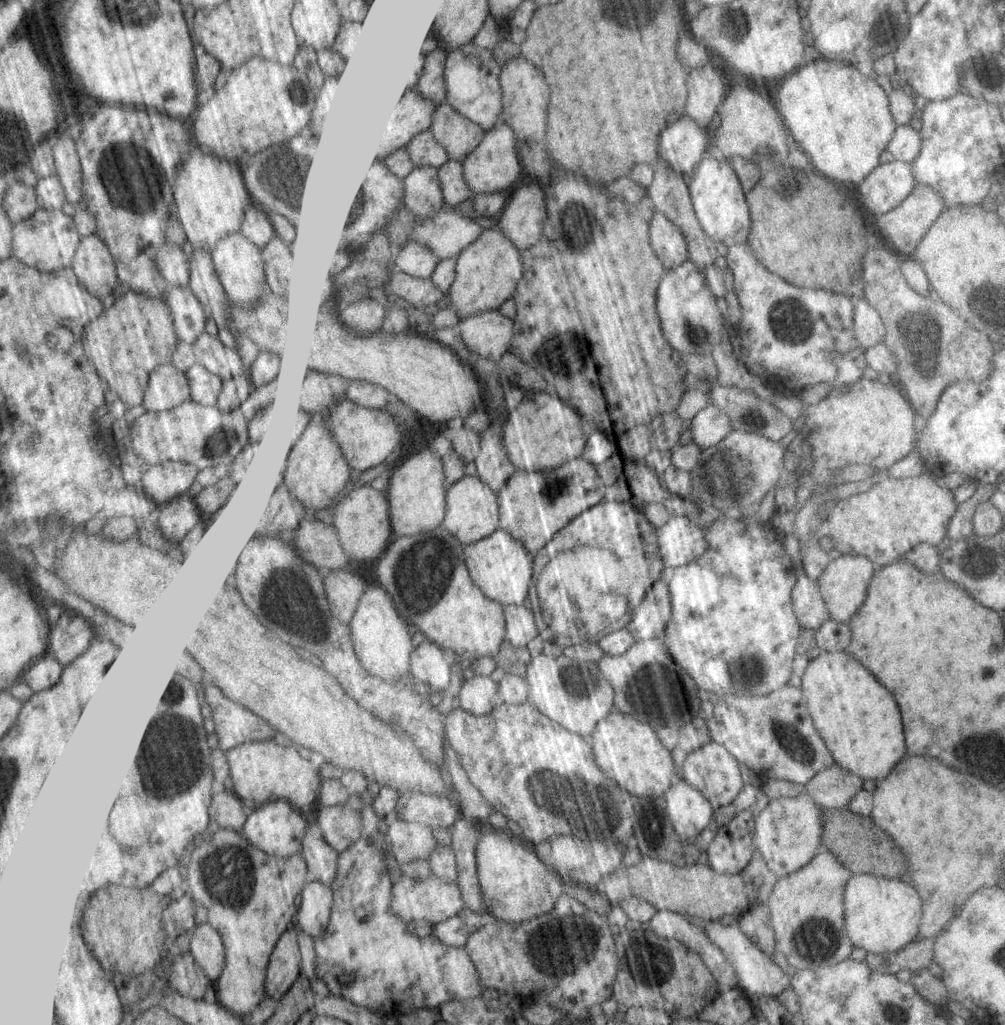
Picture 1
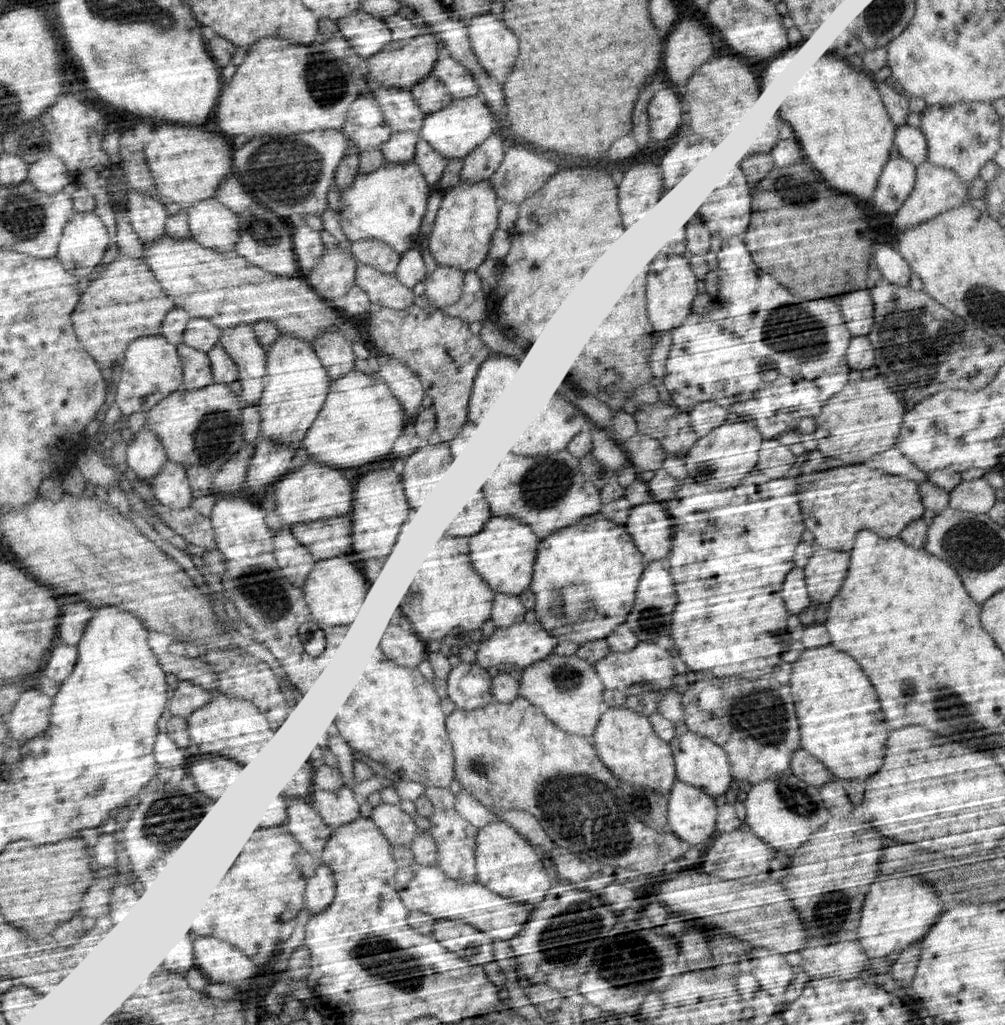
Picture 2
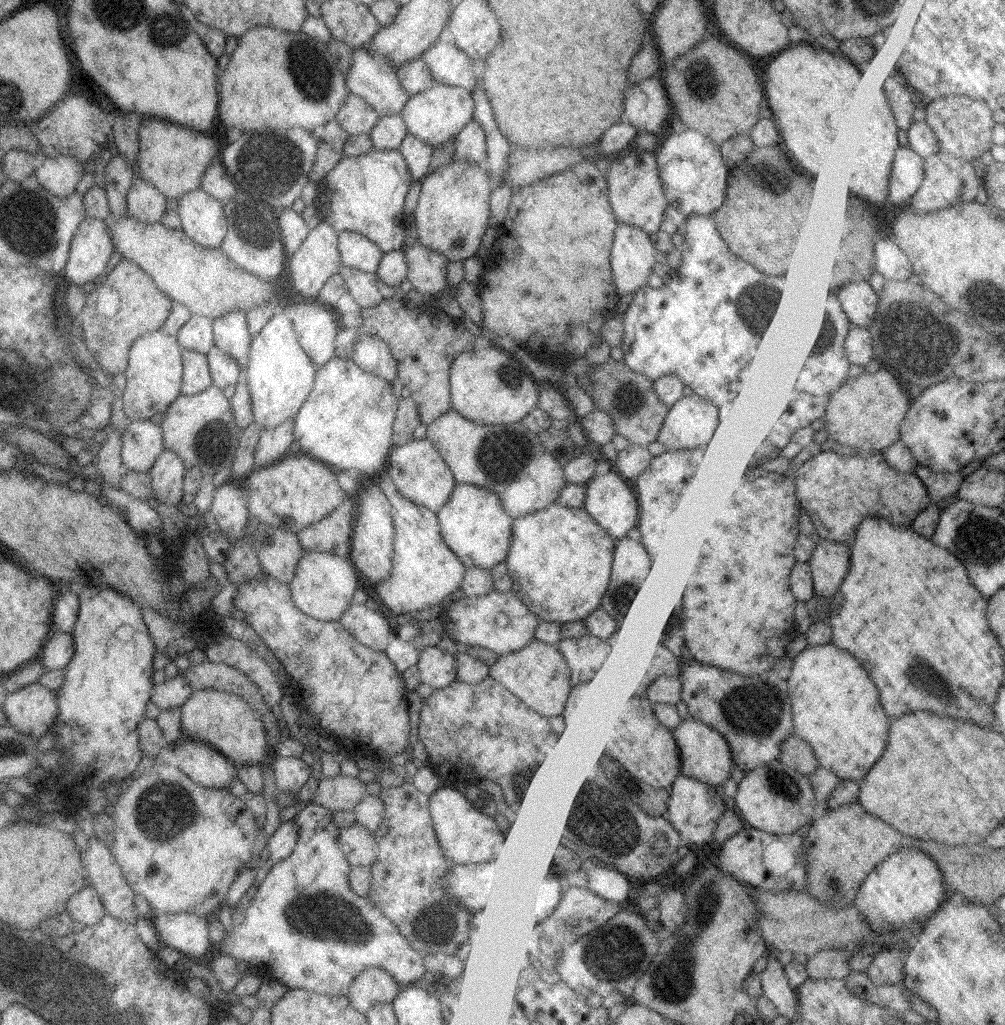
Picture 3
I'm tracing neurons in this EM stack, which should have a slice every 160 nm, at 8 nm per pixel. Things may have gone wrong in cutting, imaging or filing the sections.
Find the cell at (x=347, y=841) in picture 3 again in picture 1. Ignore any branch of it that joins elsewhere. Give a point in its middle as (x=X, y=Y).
(x=433, y=900)

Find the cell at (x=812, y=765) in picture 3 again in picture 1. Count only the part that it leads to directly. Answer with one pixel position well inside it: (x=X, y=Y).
(x=835, y=787)

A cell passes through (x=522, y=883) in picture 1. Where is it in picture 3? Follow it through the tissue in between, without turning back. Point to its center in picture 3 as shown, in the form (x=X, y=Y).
(x=466, y=837)

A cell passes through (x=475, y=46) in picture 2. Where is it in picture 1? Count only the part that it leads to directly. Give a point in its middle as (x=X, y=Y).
(x=524, y=92)

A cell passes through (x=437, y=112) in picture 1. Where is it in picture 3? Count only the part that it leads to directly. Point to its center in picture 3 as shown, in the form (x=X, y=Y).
(x=415, y=77)

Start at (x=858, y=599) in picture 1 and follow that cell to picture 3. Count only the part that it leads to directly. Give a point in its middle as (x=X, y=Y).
(x=829, y=564)

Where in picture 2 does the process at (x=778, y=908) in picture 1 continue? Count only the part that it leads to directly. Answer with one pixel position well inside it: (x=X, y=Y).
(x=828, y=876)

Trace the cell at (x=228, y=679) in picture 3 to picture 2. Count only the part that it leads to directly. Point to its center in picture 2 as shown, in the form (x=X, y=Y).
(x=187, y=669)

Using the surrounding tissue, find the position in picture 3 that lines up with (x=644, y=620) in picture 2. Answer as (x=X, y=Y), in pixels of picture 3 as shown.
(x=616, y=603)

